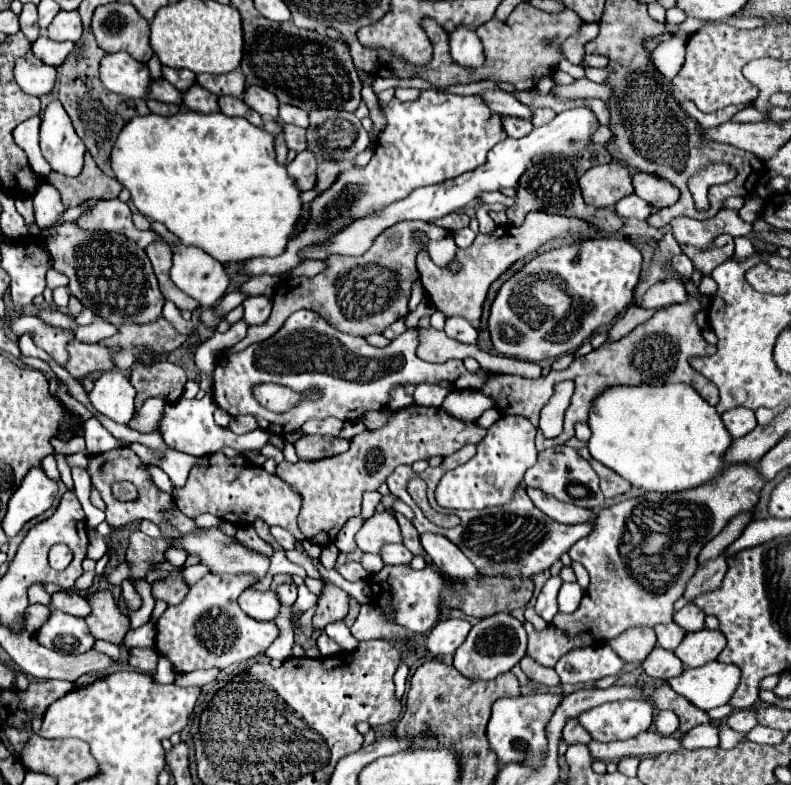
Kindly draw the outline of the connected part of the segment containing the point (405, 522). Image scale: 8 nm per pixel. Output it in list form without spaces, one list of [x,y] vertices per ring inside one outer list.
[[[395,513],[395,519],[399,521],[399,527],[401,527],[401,533],[403,533],[403,545],[413,553],[413,555],[421,555],[423,553],[423,547],[419,543],[419,533],[417,529],[411,525],[411,521],[399,513]]]

